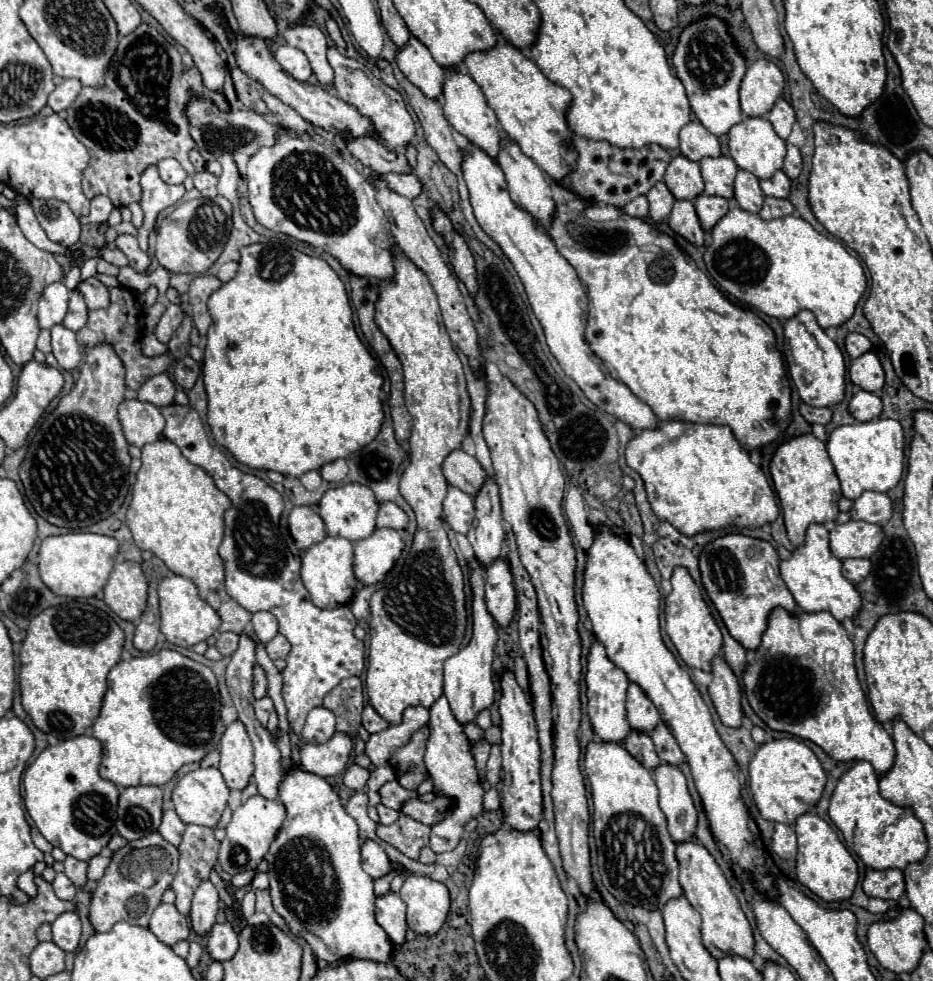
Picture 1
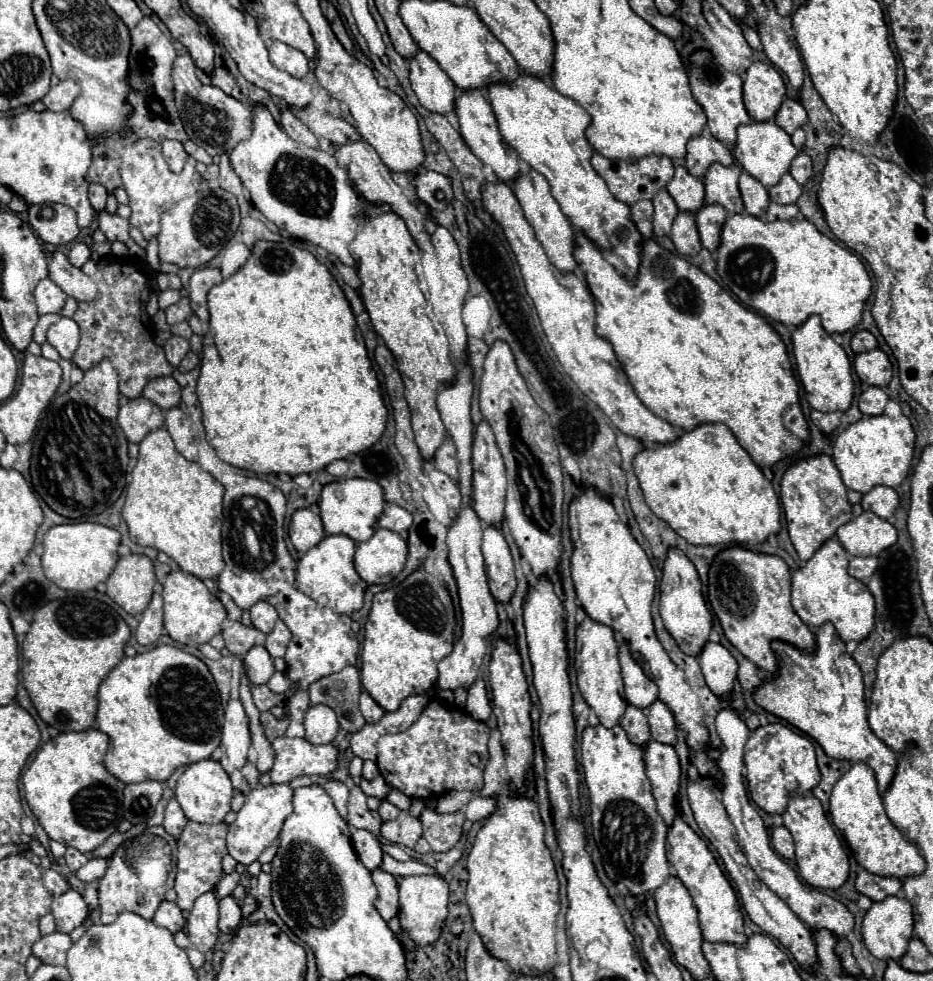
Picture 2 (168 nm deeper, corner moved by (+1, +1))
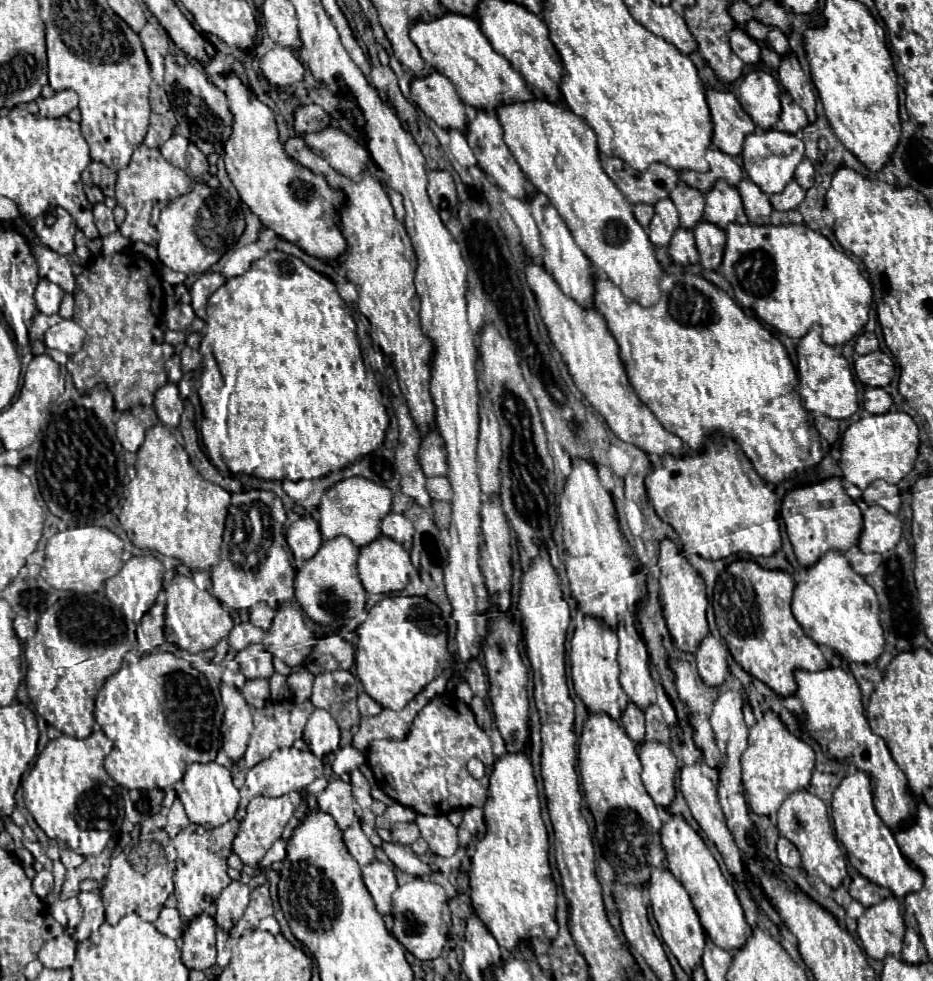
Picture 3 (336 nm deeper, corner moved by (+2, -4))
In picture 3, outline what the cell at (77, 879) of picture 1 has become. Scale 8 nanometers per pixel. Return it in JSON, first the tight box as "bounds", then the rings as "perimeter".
{"bounds":[60,848,84,868],"perimeter":[[[62,848],[60,850],[60,860],[62,860],[62,864],[66,868],[76,868],[76,866],[80,866],[84,862],[84,856],[80,852],[70,850],[70,848]]]}

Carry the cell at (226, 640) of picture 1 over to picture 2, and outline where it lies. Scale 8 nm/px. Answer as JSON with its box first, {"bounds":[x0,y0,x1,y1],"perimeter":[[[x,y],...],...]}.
{"bounds":[223,621,259,657],"perimeter":[[[241,621],[227,623],[223,629],[225,647],[237,657],[243,657],[257,643],[257,635],[259,631],[255,627],[247,627]]]}

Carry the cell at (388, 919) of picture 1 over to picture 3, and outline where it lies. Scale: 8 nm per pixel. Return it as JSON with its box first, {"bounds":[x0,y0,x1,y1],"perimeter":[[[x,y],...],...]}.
{"bounds":[362,860,398,916],"perimeter":[[[374,860],[366,868],[362,868],[362,880],[364,880],[364,886],[366,886],[370,898],[374,900],[378,914],[380,916],[390,914],[390,908],[392,908],[390,896],[398,886],[392,868],[380,860]]]}

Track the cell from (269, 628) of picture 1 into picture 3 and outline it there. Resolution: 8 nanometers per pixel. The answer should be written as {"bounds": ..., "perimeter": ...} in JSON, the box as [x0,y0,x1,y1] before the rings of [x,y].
{"bounds":[250,602,276,632],"perimeter":[[[260,602],[260,604],[256,604],[254,608],[250,608],[250,622],[266,632],[266,630],[270,628],[270,624],[272,624],[274,614],[276,614],[276,612],[274,612],[272,608],[268,608],[264,602]]]}

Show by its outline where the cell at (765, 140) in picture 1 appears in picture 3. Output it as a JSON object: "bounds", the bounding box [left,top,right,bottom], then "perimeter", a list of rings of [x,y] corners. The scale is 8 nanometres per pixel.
{"bounds":[742,130,804,196],"perimeter":[[[782,130],[752,132],[744,144],[748,144],[748,148],[744,146],[742,152],[744,170],[748,178],[754,184],[758,184],[758,188],[762,188],[762,192],[766,192],[768,196],[782,192],[782,188],[794,178],[796,166],[804,160],[804,142],[790,132],[782,132]]]}

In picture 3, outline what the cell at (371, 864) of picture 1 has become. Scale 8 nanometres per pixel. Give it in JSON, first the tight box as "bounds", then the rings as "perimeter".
{"bounds":[342,822,374,868],"perimeter":[[[360,822],[352,824],[350,828],[346,828],[342,832],[342,836],[346,838],[346,848],[350,852],[350,856],[356,860],[356,864],[360,868],[368,866],[374,860],[374,846],[370,844],[370,840],[366,838],[366,834],[360,830]]]}

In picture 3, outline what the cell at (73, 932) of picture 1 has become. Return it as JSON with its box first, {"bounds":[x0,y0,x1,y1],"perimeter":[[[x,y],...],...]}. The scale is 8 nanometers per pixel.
{"bounds":[44,894,82,928],"perimeter":[[[49,894],[44,903],[50,915],[64,927],[74,928],[82,918],[82,908],[76,898],[60,900],[56,895]]]}

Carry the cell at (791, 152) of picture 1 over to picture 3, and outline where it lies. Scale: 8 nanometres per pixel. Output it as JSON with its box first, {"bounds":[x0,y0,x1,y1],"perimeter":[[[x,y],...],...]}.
{"bounds":[796,158,814,190],"perimeter":[[[808,158],[802,160],[796,168],[796,182],[802,186],[802,190],[808,190],[814,184],[814,166]]]}

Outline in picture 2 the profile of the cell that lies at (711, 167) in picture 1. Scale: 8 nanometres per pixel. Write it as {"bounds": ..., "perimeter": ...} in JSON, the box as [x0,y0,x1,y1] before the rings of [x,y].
{"bounds":[703,163,743,213],"perimeter":[[[713,163],[703,177],[705,203],[719,203],[727,211],[741,213],[743,201],[741,201],[739,187],[737,187],[739,175],[741,175],[741,167],[737,163],[735,165]]]}

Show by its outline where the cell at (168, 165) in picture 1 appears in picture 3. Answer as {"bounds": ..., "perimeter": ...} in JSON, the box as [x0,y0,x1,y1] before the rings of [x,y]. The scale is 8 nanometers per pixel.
{"bounds":[160,134,188,170],"perimeter":[[[176,134],[160,146],[160,152],[162,152],[166,162],[170,162],[172,166],[184,170],[186,168],[186,148],[188,148],[188,140],[184,136]]]}

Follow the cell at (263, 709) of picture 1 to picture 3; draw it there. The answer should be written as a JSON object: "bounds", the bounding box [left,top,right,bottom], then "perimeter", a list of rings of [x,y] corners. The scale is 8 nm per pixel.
{"bounds":[242,678,270,708],"perimeter":[[[254,678],[254,680],[248,680],[244,686],[242,686],[242,696],[244,700],[252,706],[252,708],[262,708],[270,696],[270,688],[268,688],[268,680],[262,680],[262,678]]]}

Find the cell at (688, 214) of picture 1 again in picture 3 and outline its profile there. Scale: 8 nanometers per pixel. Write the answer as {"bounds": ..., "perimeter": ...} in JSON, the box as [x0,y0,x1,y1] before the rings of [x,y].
{"bounds":[668,228,700,264],"perimeter":[[[678,228],[672,236],[672,242],[668,246],[668,254],[676,264],[696,264],[700,262],[700,256],[694,246],[694,236],[690,230]]]}

